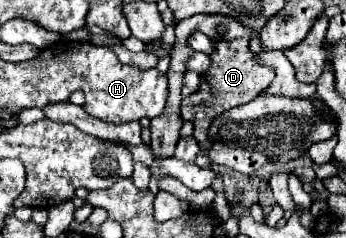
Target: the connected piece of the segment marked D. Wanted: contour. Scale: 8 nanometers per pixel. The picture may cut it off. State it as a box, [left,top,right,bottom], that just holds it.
[182,40,274,148]

